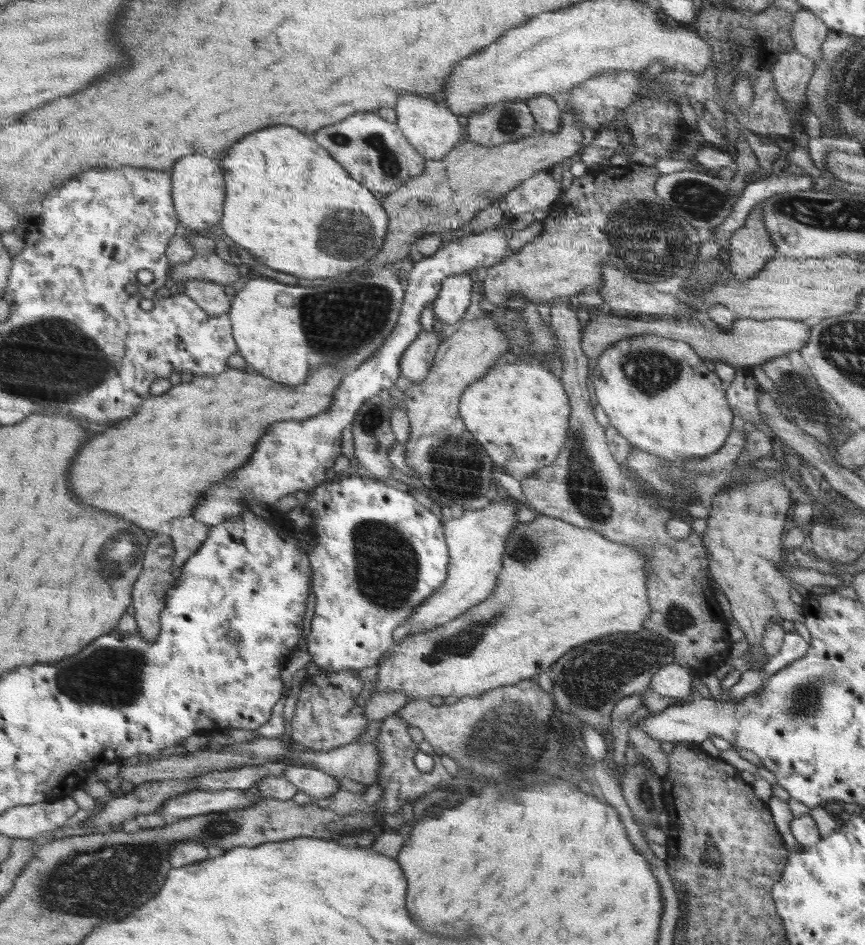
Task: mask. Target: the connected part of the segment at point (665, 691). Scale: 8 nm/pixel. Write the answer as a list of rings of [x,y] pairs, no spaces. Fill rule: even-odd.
[[[674,662],[660,668],[658,674],[651,679],[649,690],[663,696],[681,699],[692,695],[692,680],[688,668]]]

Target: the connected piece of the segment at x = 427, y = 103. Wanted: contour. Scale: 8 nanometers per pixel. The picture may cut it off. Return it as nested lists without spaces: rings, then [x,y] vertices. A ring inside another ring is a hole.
[[[404,92],[402,98],[398,98],[393,110],[397,114],[395,123],[402,129],[412,146],[427,159],[443,159],[454,149],[462,136],[462,126],[458,124],[456,114],[448,109],[444,101]]]

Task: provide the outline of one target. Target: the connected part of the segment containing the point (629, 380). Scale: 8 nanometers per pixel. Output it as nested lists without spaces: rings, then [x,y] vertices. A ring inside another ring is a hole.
[[[645,334],[644,336],[633,336],[626,340],[620,340],[608,347],[599,358],[593,362],[592,386],[596,394],[598,406],[608,415],[610,425],[612,425],[628,442],[642,451],[652,455],[664,458],[668,462],[684,462],[686,460],[696,460],[700,457],[706,457],[706,454],[714,454],[720,451],[727,442],[728,435],[732,432],[732,408],[729,402],[726,402],[726,393],[722,388],[722,379],[717,374],[712,374],[704,362],[698,358],[698,352],[687,342],[681,340],[672,340],[668,337],[656,336],[654,334]]]

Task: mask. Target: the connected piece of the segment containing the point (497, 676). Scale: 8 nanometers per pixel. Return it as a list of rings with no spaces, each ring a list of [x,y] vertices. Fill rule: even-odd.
[[[537,516],[533,522],[520,523],[516,522],[516,526],[511,530],[512,535],[508,538],[506,544],[506,554],[503,559],[503,568],[500,572],[498,582],[487,599],[482,603],[476,604],[470,610],[464,612],[463,615],[457,616],[455,619],[449,620],[443,625],[435,626],[430,631],[423,633],[412,633],[406,638],[394,644],[394,648],[389,651],[386,662],[377,665],[378,672],[373,686],[369,687],[369,694],[374,691],[397,690],[405,692],[411,700],[426,699],[432,696],[457,696],[458,698],[480,696],[484,691],[492,690],[500,686],[512,685],[524,679],[535,679],[541,672],[546,672],[554,663],[567,654],[568,651],[578,647],[588,641],[599,639],[600,637],[616,634],[621,632],[638,632],[643,629],[643,622],[651,615],[651,605],[648,604],[647,590],[647,556],[639,550],[635,550],[631,546],[618,544],[615,541],[608,540],[599,532],[578,528],[550,516]]]

